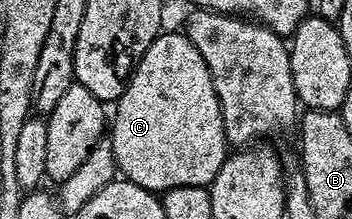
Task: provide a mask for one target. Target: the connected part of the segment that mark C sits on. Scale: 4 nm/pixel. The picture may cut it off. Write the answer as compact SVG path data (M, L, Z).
M162 32L157 35L155 41L147 48L145 55L134 66L128 82L125 83L123 96L117 99L115 103L115 109L117 111L114 114L112 111L111 114L111 134L113 130L111 141L115 152L115 160L117 161L117 169L128 181L154 192L164 192L175 188L183 188L184 186L208 187L215 180L219 168L223 168L227 157L227 143L219 96L215 92L215 84L211 80L211 72L207 68L207 64L203 60L203 56L199 56L199 48L195 48L195 44L191 44L191 40L184 33L168 34L168 32Z

